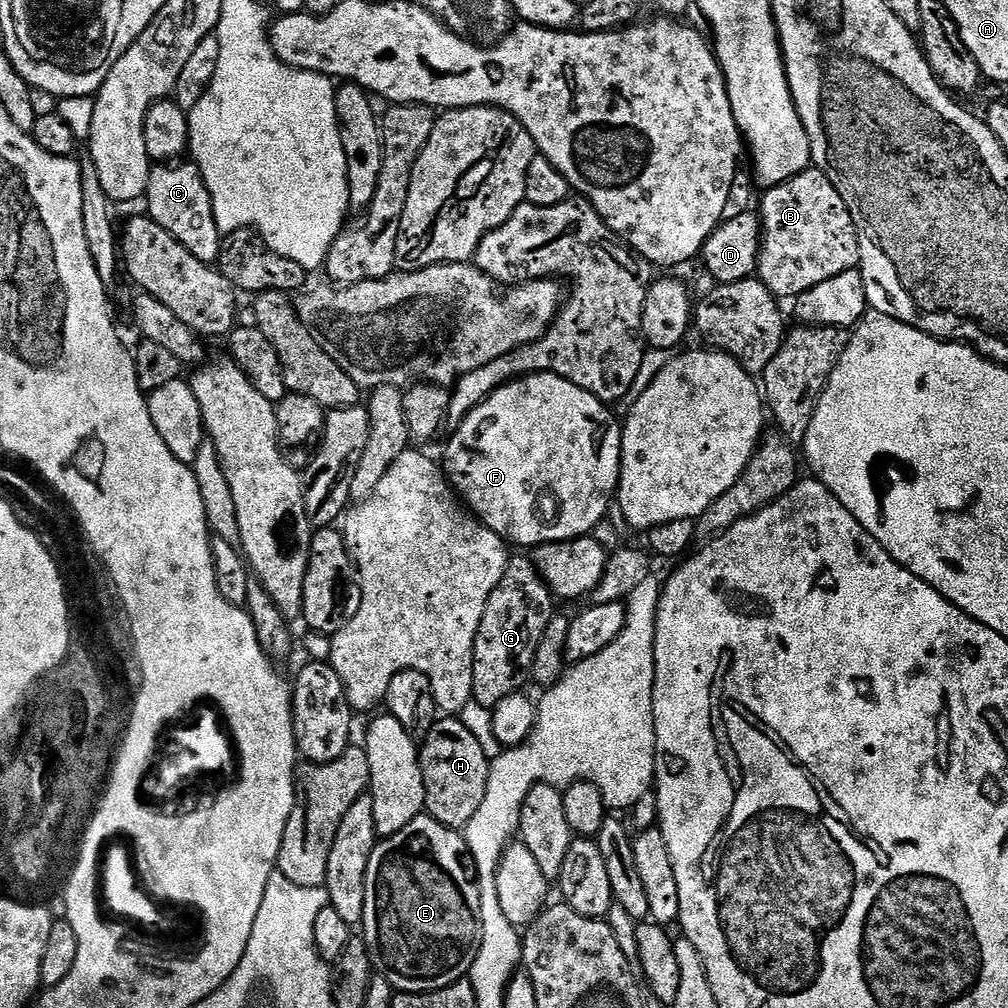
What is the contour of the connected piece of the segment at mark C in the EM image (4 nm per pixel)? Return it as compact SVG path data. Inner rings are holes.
M184 163L156 166L149 171L146 191L148 219L154 221L162 230L169 232L179 244L186 246L186 250L190 250L190 254L194 254L194 258L198 258L202 263L209 266L215 265L217 263L215 260L220 256L218 271L230 281L233 289L241 293L242 291L252 292L251 294L299 293L305 287L303 286L306 279L304 268L274 251L260 237L259 232L251 228L240 228L236 232L227 233L223 237L224 245L220 248L222 234L216 226L208 188L205 187L204 179L200 177L200 170L195 163Z

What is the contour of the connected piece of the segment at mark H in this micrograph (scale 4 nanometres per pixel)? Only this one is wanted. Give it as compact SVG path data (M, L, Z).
M440 718L423 737L418 751L427 815L448 828L462 830L478 814L478 806L486 798L490 761L483 754L478 738L458 718Z

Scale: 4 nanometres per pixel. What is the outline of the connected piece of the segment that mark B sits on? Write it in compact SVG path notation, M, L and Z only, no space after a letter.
M809 166L794 178L774 185L763 194L765 196L761 198L760 208L758 207L758 216L762 221L758 279L773 296L795 298L818 286L820 280L838 278L838 274L859 265L860 239L856 233L854 218L850 218L846 202L842 202L838 190L834 190L826 174L822 174L815 166Z

